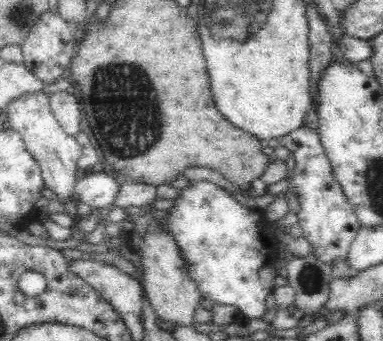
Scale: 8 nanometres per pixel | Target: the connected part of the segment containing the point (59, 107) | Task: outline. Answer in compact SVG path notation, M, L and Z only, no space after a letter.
M55 91L51 93L50 109L63 128L65 133L75 136L79 133L79 123L81 123L81 107L75 95L66 91Z

